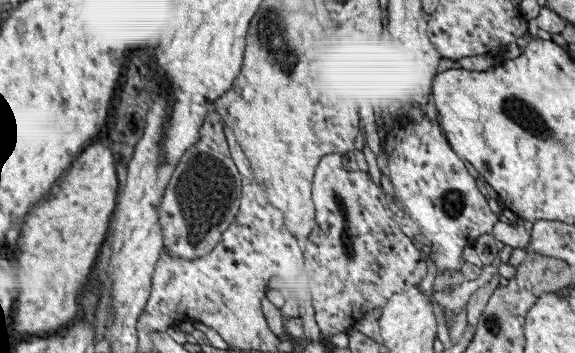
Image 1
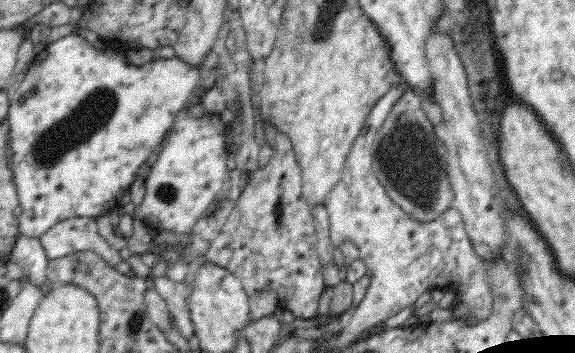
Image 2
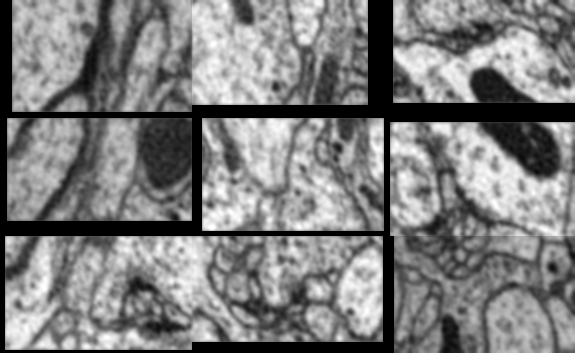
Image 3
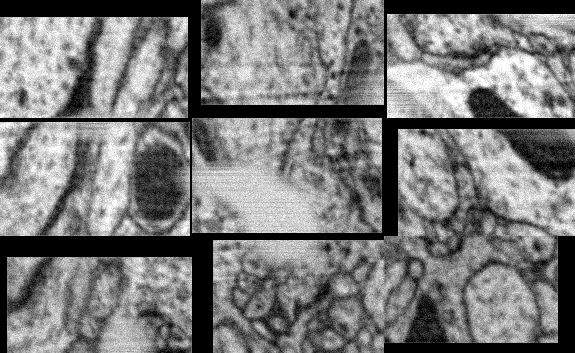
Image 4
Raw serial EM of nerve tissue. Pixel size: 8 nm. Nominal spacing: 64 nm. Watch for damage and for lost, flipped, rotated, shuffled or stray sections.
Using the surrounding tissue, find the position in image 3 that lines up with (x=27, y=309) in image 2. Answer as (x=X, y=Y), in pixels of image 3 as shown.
(x=549, y=312)

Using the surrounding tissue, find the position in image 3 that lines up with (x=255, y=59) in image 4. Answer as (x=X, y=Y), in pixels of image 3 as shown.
(x=227, y=51)

